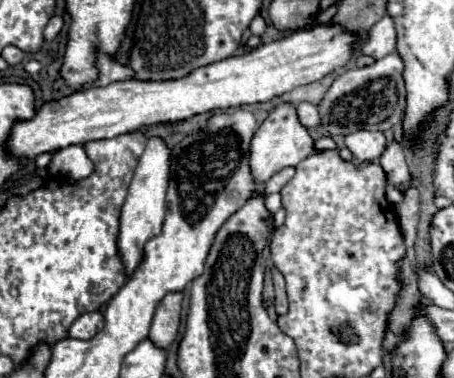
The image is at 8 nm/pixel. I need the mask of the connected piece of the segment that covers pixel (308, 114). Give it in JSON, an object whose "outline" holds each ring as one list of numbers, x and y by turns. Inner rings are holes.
{"outline":[[298,103,296,109,298,109,298,117,300,117,304,127,318,127,322,123,316,105,312,105,312,103]]}

